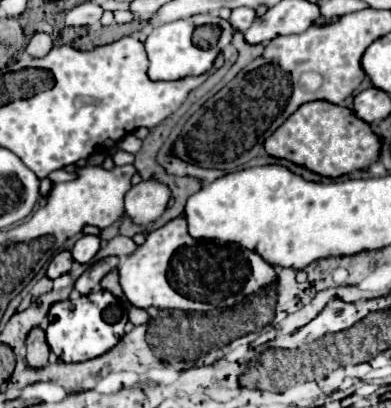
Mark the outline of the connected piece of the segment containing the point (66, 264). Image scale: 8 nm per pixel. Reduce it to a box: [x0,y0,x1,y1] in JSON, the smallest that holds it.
[48,252,72,280]

